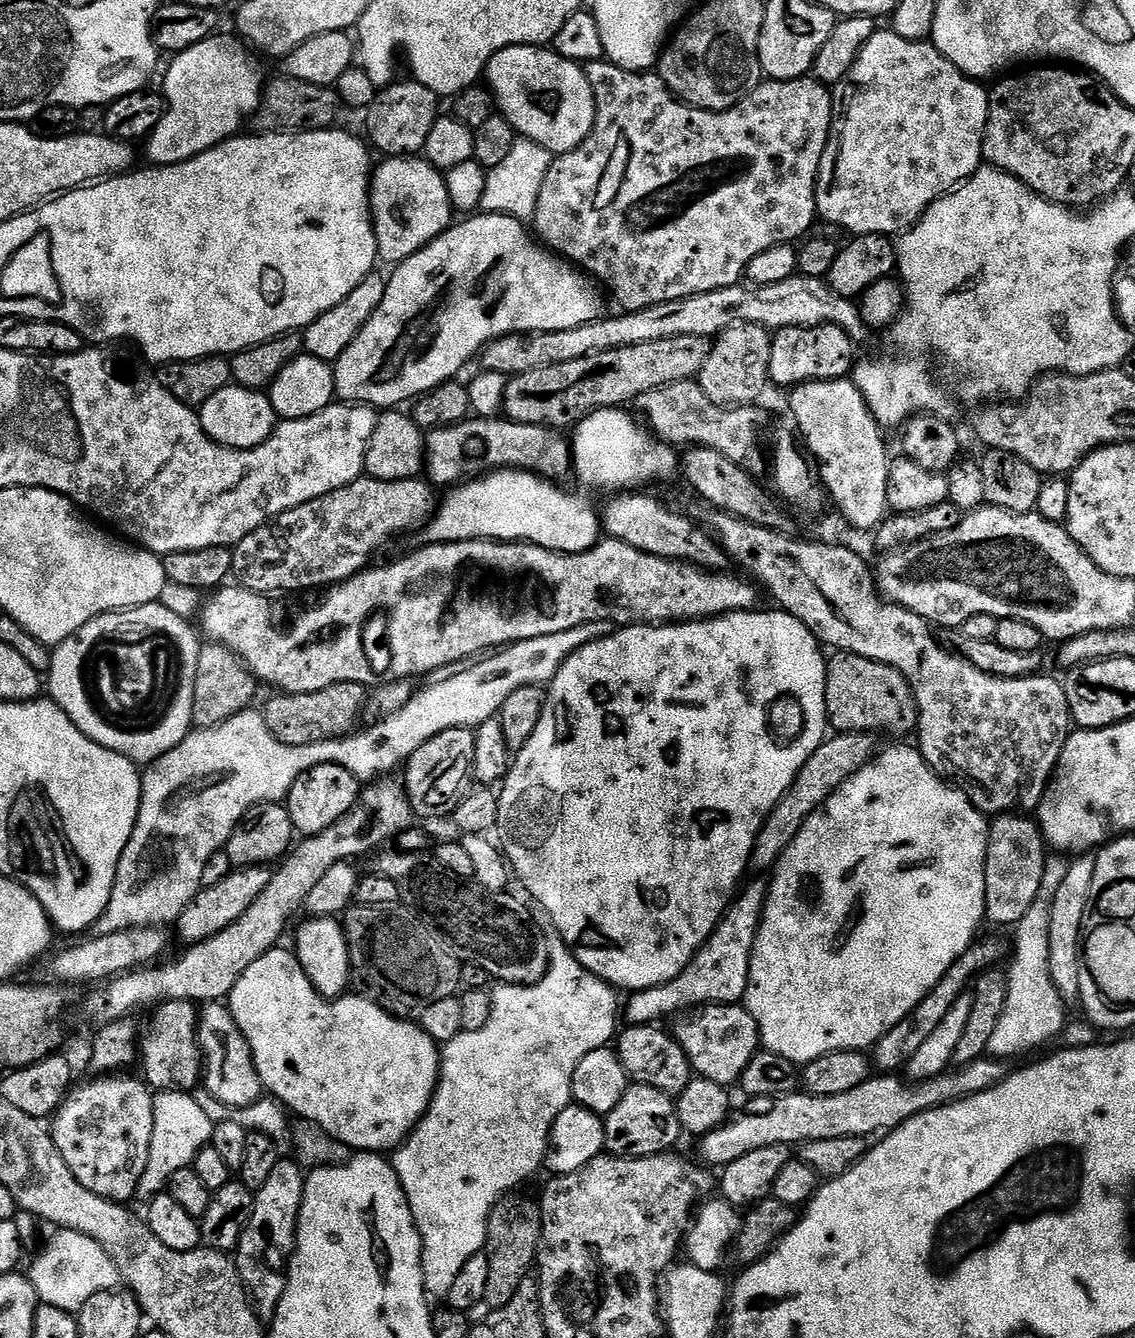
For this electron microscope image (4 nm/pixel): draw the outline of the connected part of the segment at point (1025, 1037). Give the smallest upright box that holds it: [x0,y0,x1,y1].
[987,904,1066,1058]

